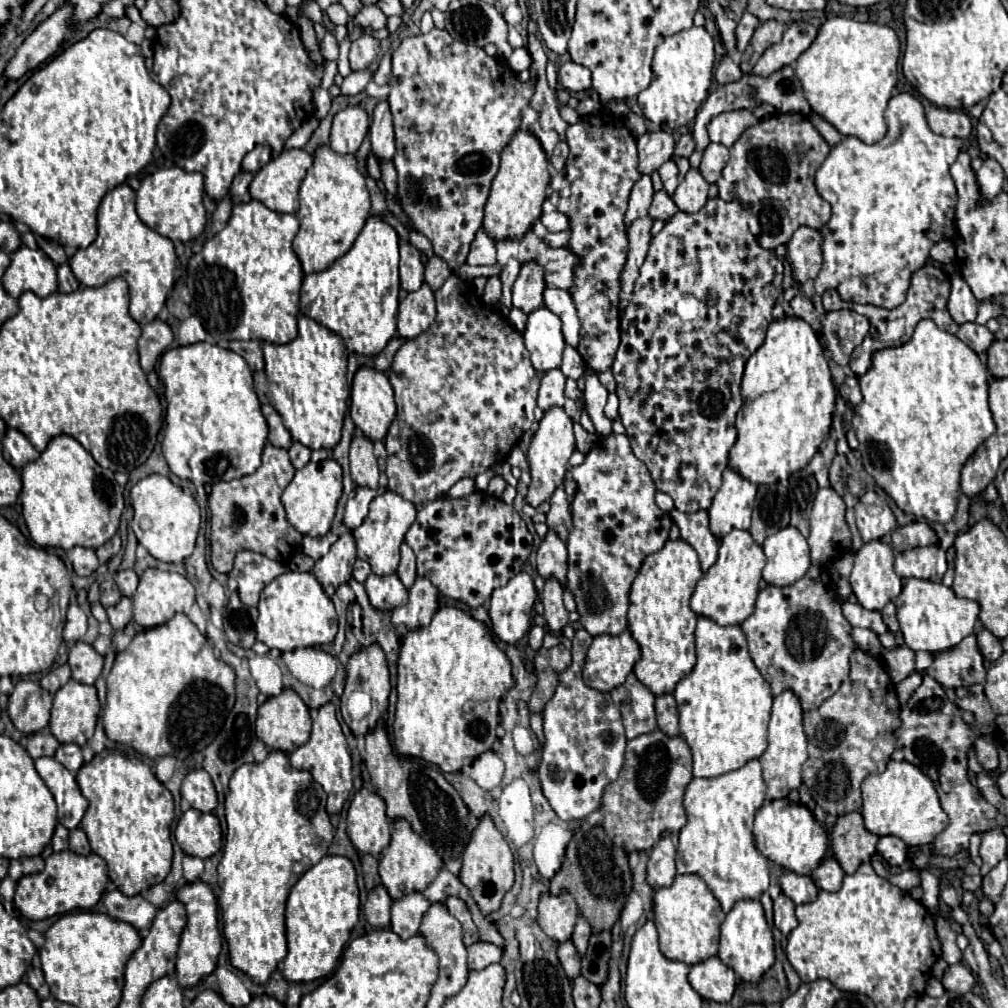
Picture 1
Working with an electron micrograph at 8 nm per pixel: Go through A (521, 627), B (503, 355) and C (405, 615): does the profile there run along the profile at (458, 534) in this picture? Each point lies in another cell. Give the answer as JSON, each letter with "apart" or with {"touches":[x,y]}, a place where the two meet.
{"A":{"touches":[504,584]},"B":{"touches":[432,500]},"C":{"touches":[431,583]}}

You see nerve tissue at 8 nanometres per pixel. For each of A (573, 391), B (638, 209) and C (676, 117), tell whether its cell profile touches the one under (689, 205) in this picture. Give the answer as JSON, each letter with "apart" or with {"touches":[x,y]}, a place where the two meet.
{"A":"apart","B":"apart","C":"apart"}

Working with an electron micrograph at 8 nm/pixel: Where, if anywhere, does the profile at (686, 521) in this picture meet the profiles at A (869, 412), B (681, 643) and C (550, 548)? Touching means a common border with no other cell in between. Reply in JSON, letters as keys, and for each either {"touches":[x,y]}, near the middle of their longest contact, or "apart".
{"A":"apart","B":{"touches":[695,551]},"C":"apart"}

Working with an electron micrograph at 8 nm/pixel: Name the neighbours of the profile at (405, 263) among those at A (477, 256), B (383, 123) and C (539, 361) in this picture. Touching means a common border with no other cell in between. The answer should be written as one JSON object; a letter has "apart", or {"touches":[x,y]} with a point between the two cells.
{"A":"apart","B":"apart","C":"apart"}

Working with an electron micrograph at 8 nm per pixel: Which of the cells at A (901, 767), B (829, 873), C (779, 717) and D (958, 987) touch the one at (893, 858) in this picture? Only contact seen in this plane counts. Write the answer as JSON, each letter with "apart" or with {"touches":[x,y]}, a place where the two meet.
{"A":{"touches":[898,838]},"B":"apart","C":"apart","D":"apart"}

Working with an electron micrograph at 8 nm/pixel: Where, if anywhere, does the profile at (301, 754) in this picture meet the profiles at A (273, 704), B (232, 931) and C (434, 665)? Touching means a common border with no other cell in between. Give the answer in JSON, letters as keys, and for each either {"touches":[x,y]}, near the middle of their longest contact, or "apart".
{"A":{"touches":[306,741]},"B":{"touches":[313,779]},"C":"apart"}

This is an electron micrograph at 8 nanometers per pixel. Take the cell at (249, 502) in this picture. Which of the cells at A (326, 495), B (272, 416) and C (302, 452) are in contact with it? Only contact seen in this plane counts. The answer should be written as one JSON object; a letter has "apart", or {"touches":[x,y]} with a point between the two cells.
{"A":{"touches":[284,507]},"B":{"touches":[277,446]},"C":{"touches":[290,460]}}

